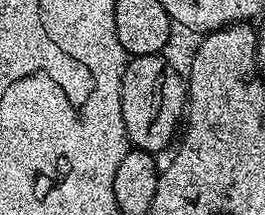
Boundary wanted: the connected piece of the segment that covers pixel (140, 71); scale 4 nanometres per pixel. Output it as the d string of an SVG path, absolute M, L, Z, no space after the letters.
M163 53L129 57L124 63L124 75L120 78L122 120L126 124L128 141L135 149L154 155L173 145L186 114L185 75L181 71L179 74L164 57Z

